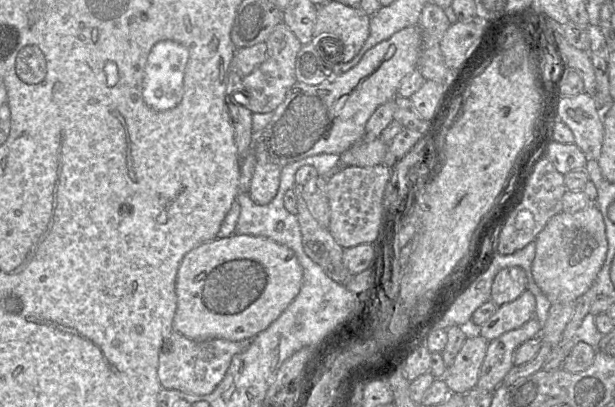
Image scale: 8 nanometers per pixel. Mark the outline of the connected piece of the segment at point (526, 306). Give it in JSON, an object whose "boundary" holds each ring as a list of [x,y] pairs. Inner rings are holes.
{"boundary":[[[525,290],[516,300],[498,307],[496,312],[479,328],[469,330],[486,341],[492,341],[504,333],[517,329],[535,317],[536,300]]]}

